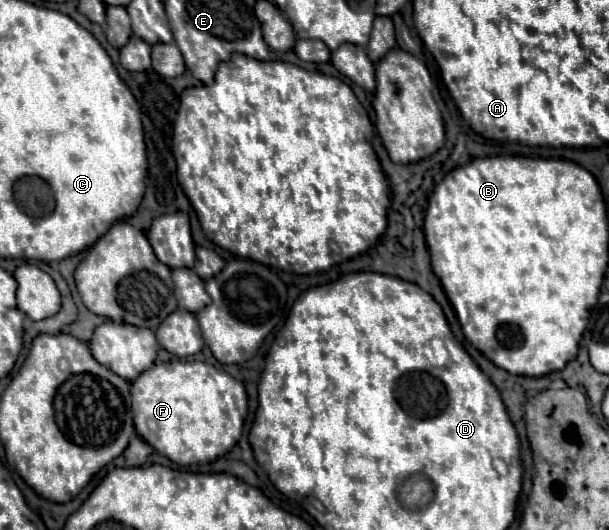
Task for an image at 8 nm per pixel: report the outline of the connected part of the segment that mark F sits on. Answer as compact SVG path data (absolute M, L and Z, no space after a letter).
M172 359L132 381L132 415L138 435L178 465L210 463L228 453L241 437L247 413L245 385L204 361Z

